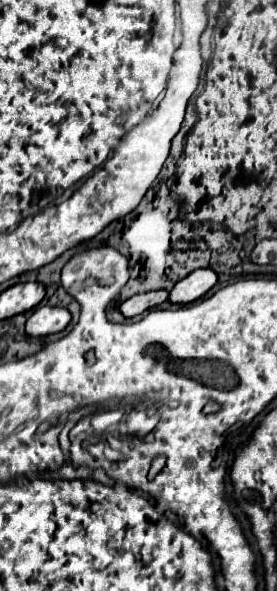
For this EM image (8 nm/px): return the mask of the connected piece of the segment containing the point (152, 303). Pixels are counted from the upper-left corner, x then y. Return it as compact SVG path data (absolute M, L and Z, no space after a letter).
M149 291L149 293L139 293L139 295L133 295L129 299L125 299L121 305L119 305L119 311L131 319L131 317L137 317L141 313L145 313L147 309L153 309L161 303L167 301L167 291Z

